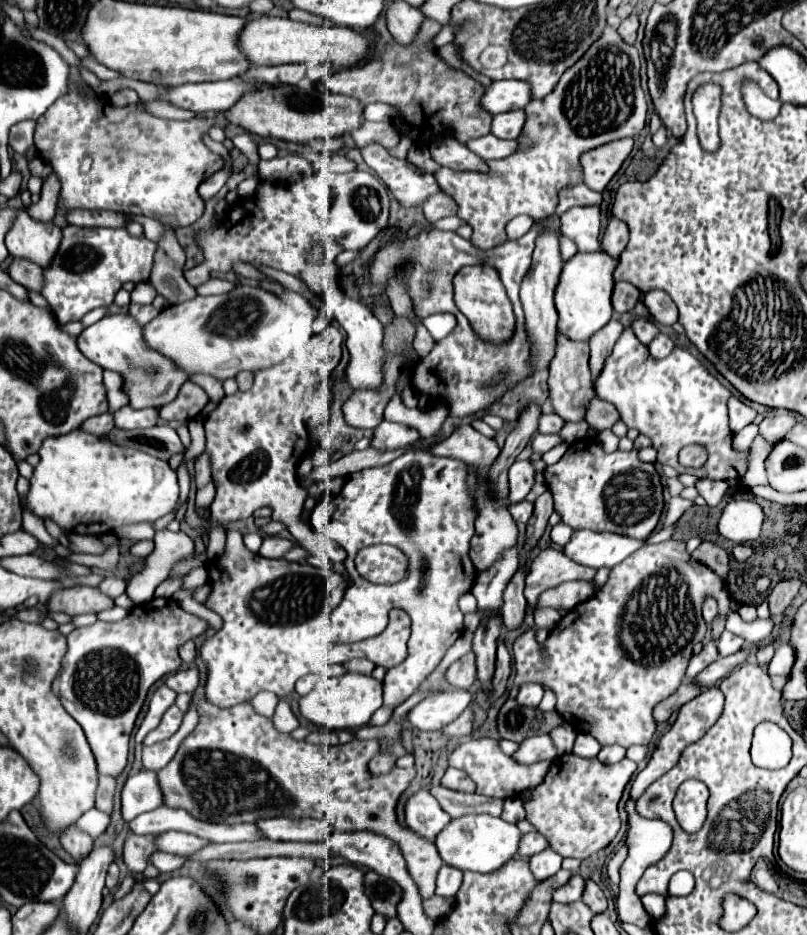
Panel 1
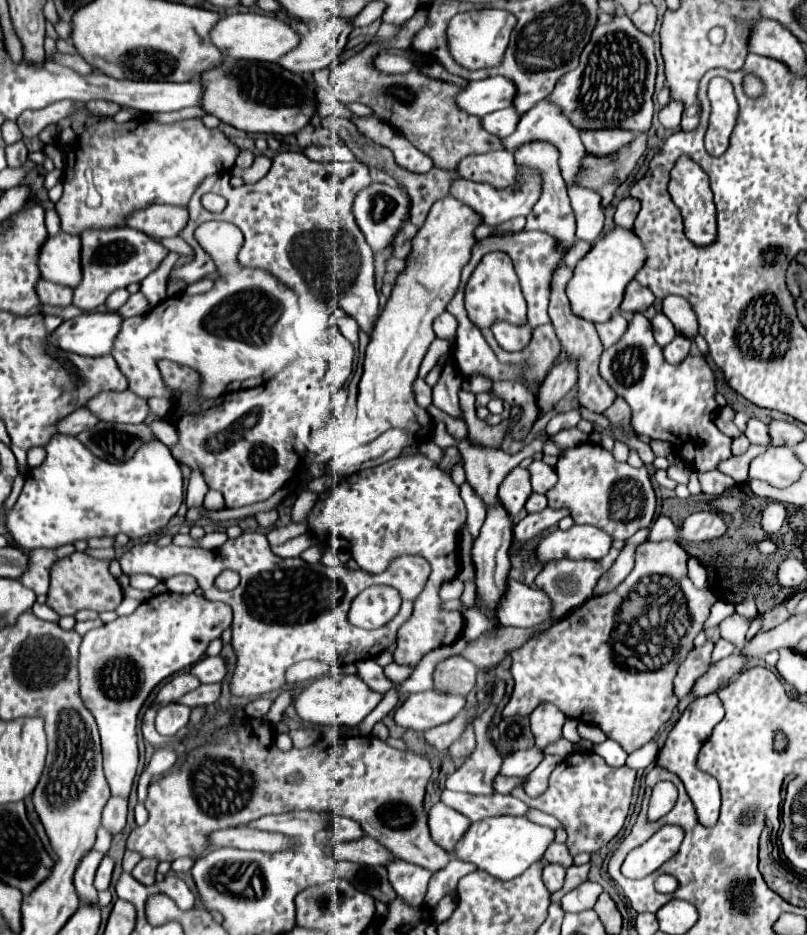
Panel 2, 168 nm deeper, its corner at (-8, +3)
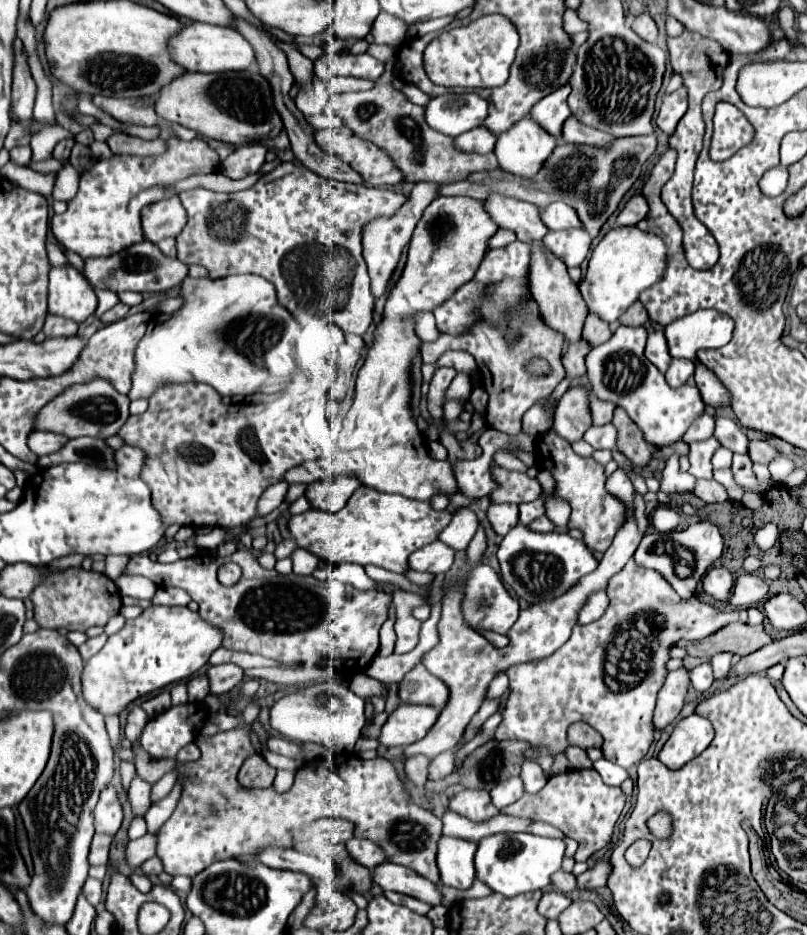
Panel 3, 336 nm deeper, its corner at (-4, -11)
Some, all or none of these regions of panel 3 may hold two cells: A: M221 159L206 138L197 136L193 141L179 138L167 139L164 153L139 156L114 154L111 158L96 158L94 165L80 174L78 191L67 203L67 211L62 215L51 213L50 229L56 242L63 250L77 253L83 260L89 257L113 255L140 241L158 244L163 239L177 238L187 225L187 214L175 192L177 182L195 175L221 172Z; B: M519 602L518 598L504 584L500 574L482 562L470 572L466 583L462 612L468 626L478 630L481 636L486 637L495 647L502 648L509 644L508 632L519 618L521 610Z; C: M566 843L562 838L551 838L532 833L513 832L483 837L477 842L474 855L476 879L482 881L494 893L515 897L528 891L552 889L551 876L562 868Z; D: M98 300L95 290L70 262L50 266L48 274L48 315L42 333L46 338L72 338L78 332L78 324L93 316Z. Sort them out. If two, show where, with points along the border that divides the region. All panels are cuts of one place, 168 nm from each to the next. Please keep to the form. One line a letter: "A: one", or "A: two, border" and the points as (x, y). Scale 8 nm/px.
A: two, border (177, 196), (155, 201), (142, 209), (141, 230), (145, 239)
B: two, border (479, 631), (481, 629), (490, 629), (507, 634)
C: one
D: two, border (48, 313), (51, 312), (71, 318), (77, 324)

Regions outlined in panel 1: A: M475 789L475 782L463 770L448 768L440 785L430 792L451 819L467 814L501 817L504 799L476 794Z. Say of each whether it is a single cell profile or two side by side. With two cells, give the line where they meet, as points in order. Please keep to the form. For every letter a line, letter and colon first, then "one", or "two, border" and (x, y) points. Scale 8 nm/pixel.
A: two, border (440, 785), (457, 790), (474, 793)

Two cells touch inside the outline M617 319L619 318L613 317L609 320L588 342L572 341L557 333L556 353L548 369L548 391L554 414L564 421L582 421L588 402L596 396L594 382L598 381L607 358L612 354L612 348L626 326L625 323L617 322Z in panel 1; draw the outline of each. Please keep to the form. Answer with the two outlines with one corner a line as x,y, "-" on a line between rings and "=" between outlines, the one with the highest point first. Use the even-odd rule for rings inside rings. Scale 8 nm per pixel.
617,317
609,320
601,330
597,331
594,336
588,340
588,347
590,349
590,358
588,360
590,373
592,376
592,383
598,381
599,375
606,364
609,355
612,354
612,348
621,337
625,323
617,322
=
557,333
556,353
548,369
548,391
554,414
564,421
582,421
588,402
596,396
588,364
589,358
588,342
572,341

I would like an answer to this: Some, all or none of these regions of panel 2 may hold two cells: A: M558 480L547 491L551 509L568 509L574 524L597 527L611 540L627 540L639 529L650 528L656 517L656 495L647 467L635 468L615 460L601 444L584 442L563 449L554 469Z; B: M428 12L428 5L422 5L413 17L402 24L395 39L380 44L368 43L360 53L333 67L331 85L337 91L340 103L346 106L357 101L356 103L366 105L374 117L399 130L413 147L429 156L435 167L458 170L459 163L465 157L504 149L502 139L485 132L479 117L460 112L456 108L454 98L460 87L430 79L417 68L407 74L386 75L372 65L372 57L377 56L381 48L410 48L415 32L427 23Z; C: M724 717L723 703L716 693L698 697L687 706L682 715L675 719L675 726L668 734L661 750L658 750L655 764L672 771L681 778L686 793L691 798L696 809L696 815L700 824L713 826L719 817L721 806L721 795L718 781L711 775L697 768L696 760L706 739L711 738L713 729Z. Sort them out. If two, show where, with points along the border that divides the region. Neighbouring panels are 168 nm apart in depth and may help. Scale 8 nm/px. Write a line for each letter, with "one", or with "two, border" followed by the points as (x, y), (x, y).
A: one
B: one
C: one

